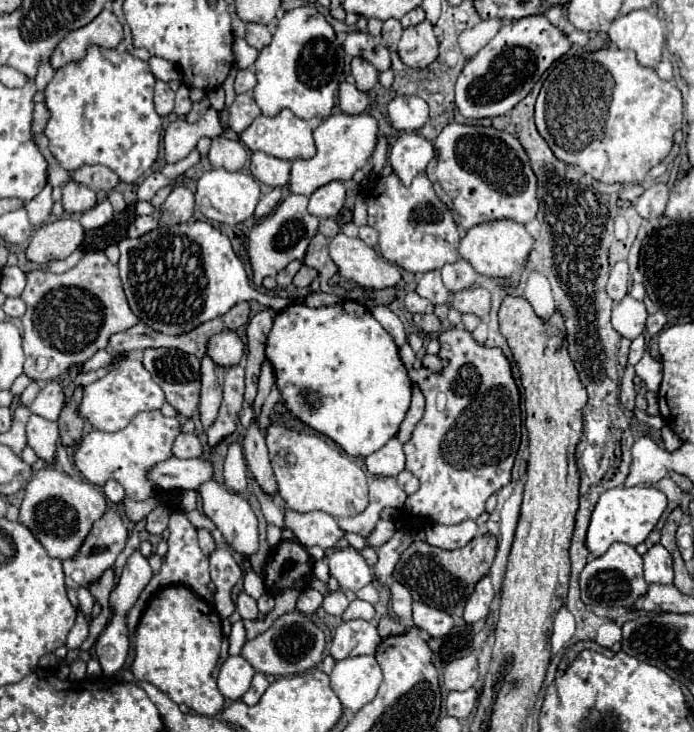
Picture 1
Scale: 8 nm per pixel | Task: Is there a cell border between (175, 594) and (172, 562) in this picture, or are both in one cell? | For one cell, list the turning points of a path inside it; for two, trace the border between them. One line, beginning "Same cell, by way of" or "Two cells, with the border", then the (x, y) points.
Two cells, with the border (132, 634), (139, 626), (143, 611), (147, 608), (148, 602), (152, 600), (153, 595), (169, 585), (186, 585), (210, 604), (214, 604)

